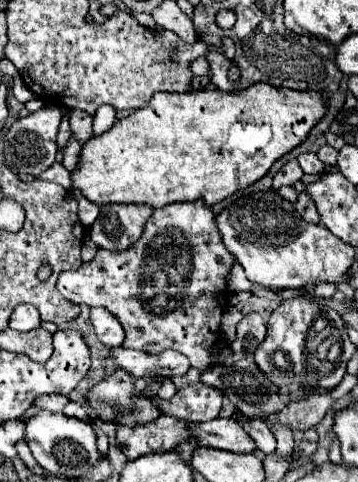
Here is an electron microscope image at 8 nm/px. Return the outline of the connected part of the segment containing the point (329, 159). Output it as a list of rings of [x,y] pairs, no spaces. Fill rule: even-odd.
[[[325,144],[325,146],[321,146],[321,148],[319,148],[319,152],[317,152],[317,156],[321,158],[321,162],[325,162],[329,168],[333,168],[333,166],[335,166],[335,162],[337,162],[337,154],[339,154],[339,152],[337,152],[337,150],[333,150],[333,148],[331,148],[331,146],[327,146],[327,144]]]

